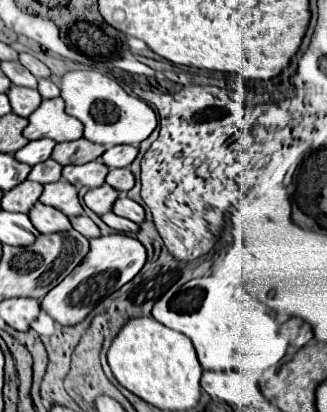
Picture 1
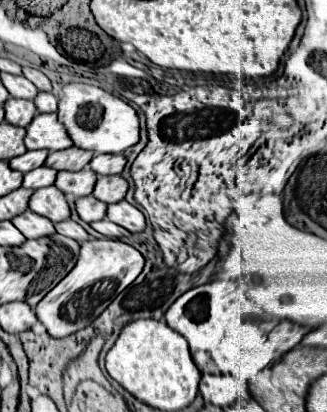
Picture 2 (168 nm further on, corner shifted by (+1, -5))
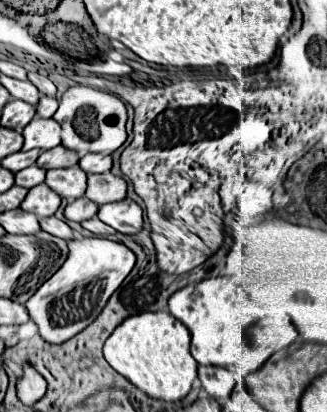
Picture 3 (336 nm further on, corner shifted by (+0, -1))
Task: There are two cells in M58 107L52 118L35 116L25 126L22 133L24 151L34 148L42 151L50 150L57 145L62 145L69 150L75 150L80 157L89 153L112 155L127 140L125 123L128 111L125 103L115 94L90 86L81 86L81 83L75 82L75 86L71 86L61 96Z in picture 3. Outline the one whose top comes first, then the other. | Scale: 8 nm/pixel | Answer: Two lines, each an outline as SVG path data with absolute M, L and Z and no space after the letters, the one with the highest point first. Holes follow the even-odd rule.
M75 82L59 100L53 118L61 125L61 145L83 157L89 153L112 155L127 140L127 108L115 94Z
M35 116L23 129L23 150L28 151L34 148L50 150L61 145L61 125L54 118L39 118Z

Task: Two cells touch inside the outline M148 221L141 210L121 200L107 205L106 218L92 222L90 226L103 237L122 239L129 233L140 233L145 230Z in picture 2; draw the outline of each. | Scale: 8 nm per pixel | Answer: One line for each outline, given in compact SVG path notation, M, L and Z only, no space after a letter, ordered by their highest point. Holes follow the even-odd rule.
M126 200L107 205L106 219L118 226L122 226L125 230L128 230L128 233L142 232L148 223L141 210L129 204Z
M106 218L97 220L97 222L92 222L90 226L94 228L96 232L99 232L103 237L110 239L122 239L129 235L128 230L125 230L122 226L118 226L108 221Z

